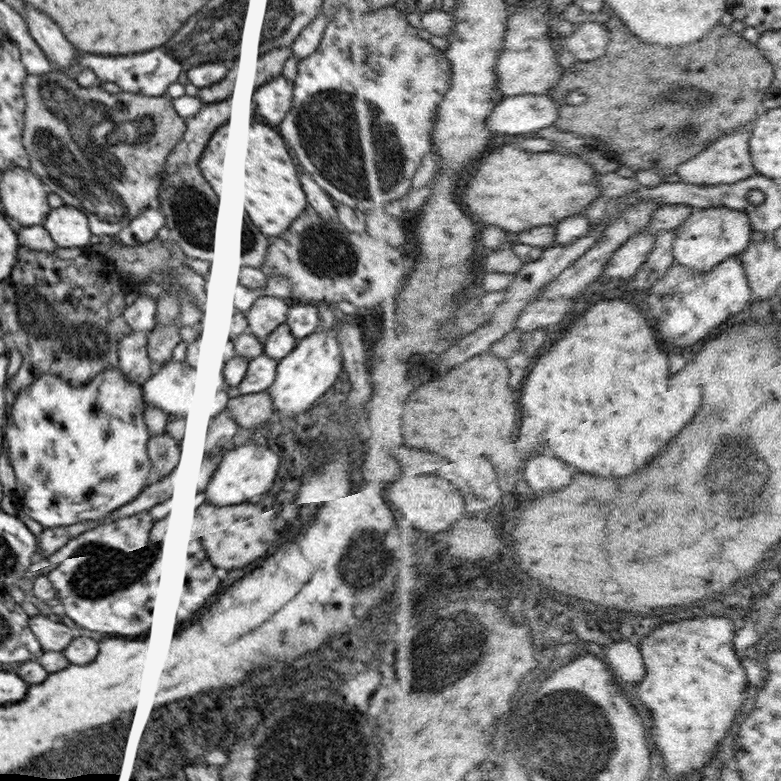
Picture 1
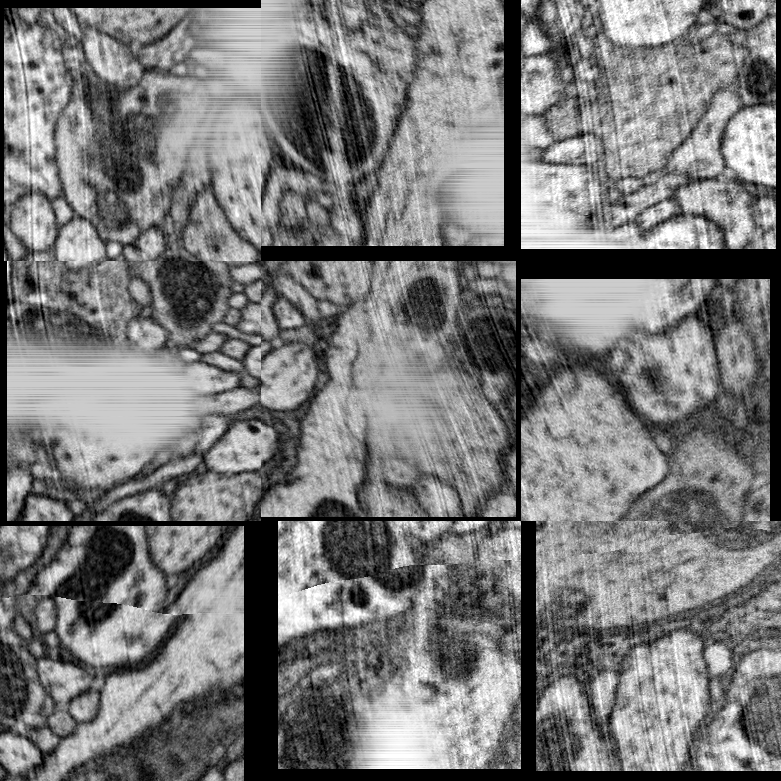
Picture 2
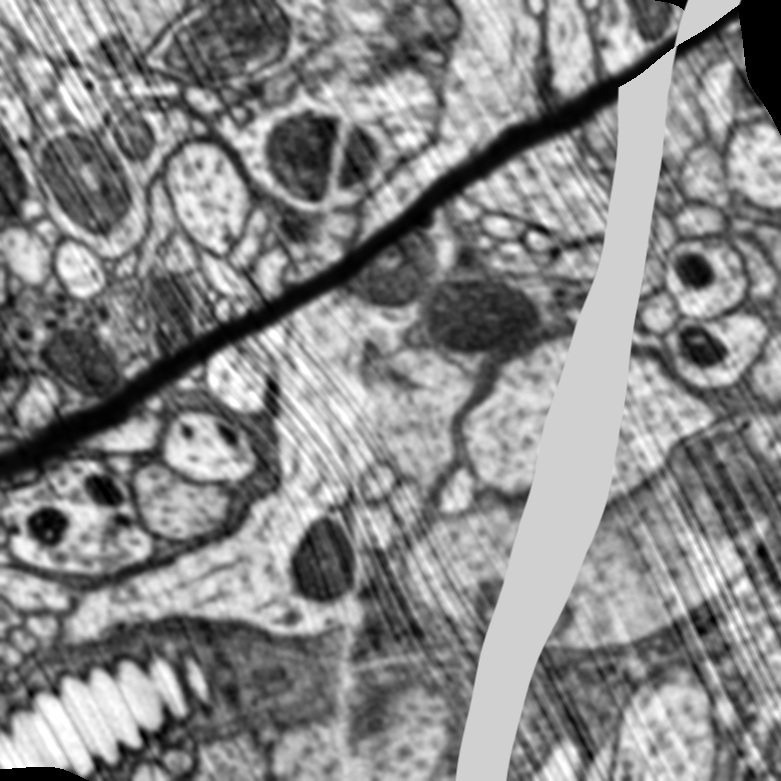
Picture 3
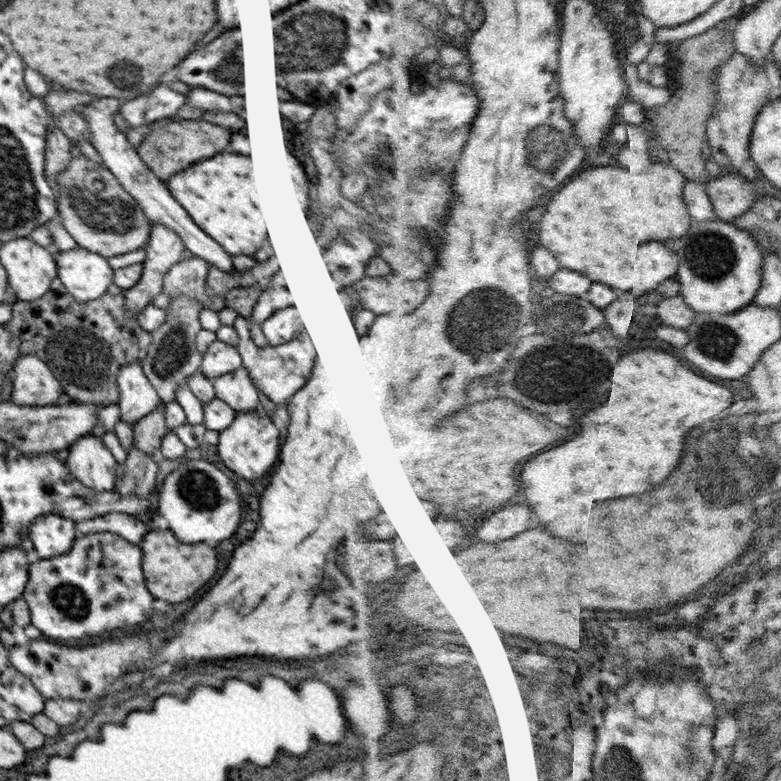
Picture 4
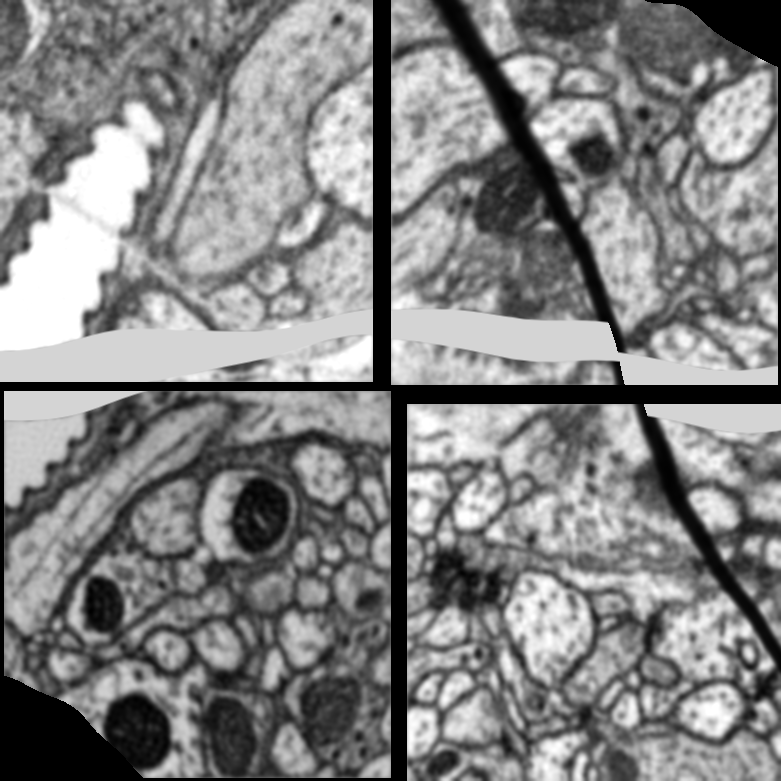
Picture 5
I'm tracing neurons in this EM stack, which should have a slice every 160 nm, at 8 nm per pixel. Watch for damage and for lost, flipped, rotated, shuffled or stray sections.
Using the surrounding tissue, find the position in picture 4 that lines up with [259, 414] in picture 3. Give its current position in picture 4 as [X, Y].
[262, 464]

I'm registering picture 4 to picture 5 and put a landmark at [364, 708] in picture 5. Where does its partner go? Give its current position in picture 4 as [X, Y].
[96, 328]

